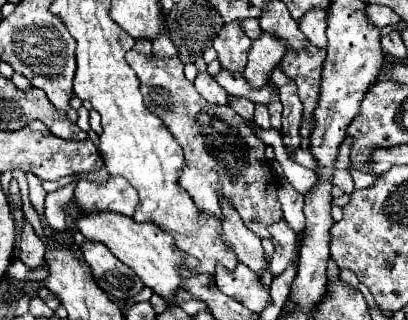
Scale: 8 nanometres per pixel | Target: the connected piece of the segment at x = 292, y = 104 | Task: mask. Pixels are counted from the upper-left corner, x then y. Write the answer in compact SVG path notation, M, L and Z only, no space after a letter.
M281 66L271 72L271 82L279 88L279 98L283 104L283 144L287 152L299 148L299 126L303 116L303 104L295 92L295 80L289 80Z

